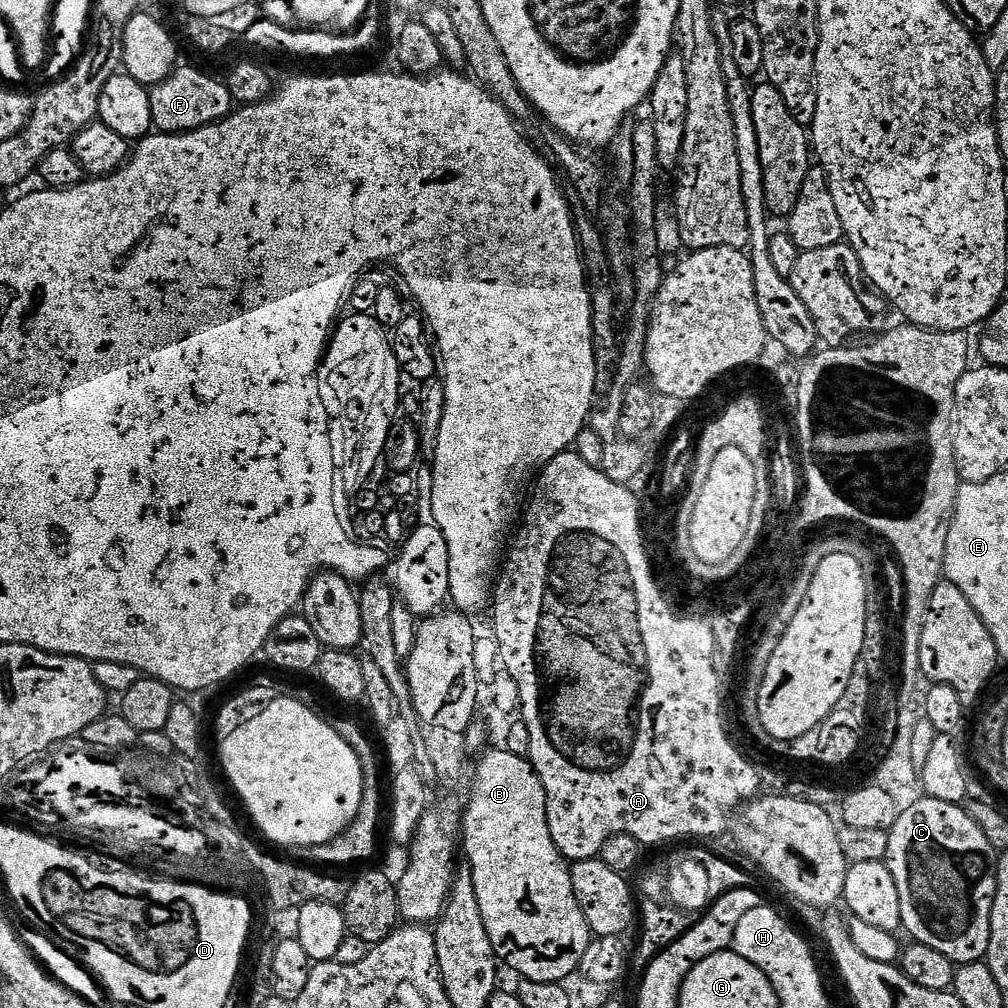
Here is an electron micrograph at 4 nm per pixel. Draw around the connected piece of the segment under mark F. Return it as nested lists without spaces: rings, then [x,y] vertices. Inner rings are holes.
[[[177,67],[172,75],[149,91],[152,123],[161,133],[193,132],[231,116],[234,101],[223,79],[215,80],[196,68]]]

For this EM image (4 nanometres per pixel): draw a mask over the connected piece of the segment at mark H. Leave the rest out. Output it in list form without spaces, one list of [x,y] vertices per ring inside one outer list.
[[[761,906],[750,910],[750,914],[745,914],[742,922],[738,922],[738,930],[734,932],[732,939],[732,948],[741,956],[746,958],[746,962],[750,962],[754,966],[758,966],[758,970],[762,970],[762,974],[766,974],[766,978],[774,986],[776,996],[780,999],[780,1006],[788,1004],[788,996],[798,993],[798,984],[796,980],[790,982],[788,974],[790,974],[790,964],[798,964],[798,960],[808,960],[814,955],[813,949],[808,948],[808,944],[775,912],[772,908]]]

